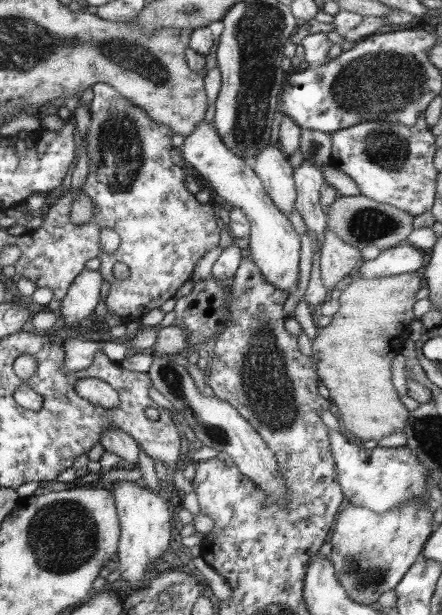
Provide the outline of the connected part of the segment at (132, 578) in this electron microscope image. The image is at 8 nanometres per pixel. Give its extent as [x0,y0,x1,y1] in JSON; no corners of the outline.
[111,481,170,591]

